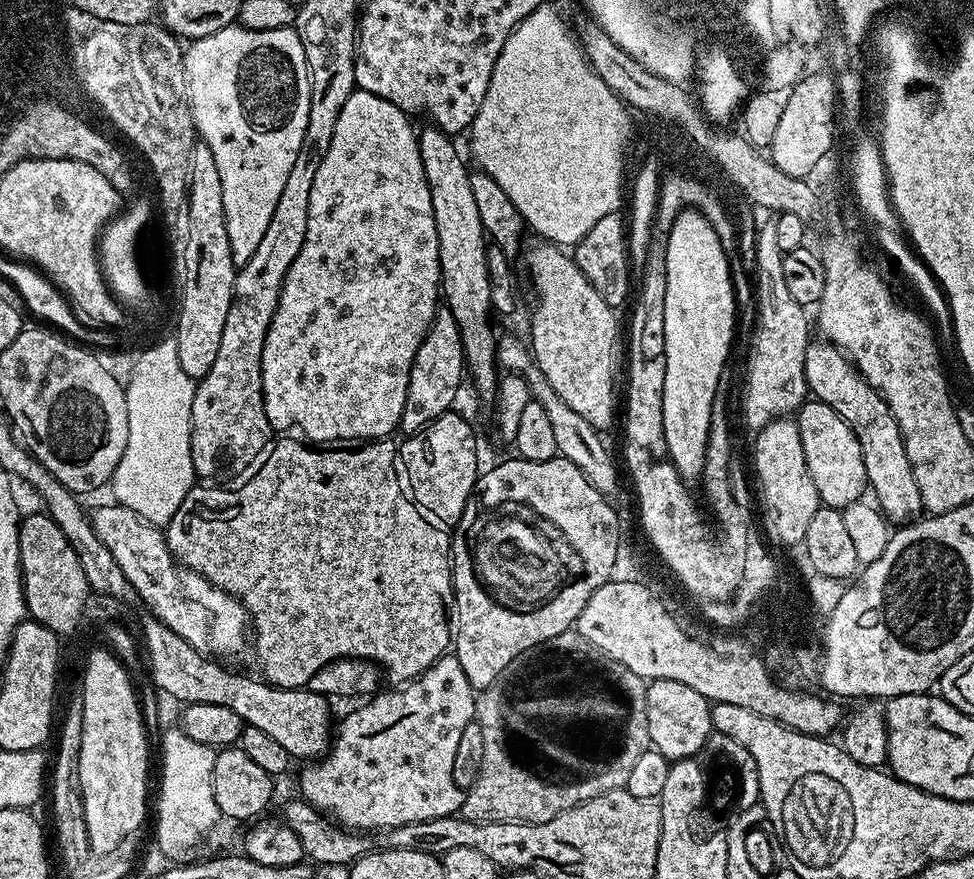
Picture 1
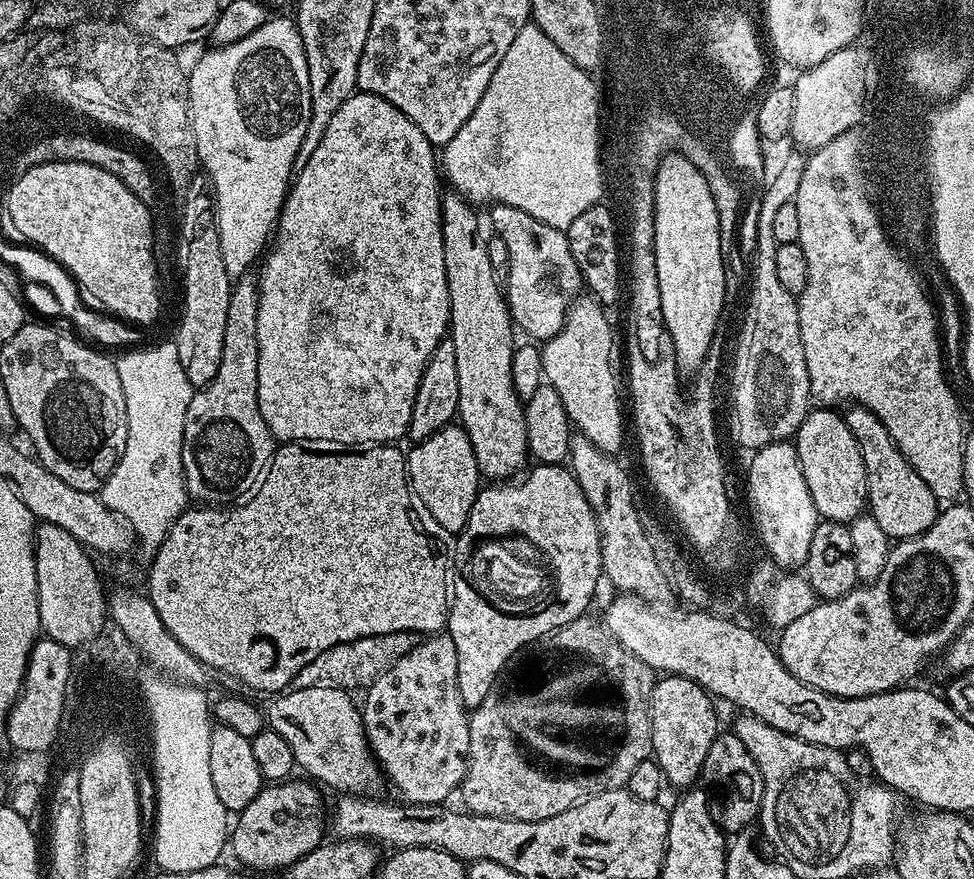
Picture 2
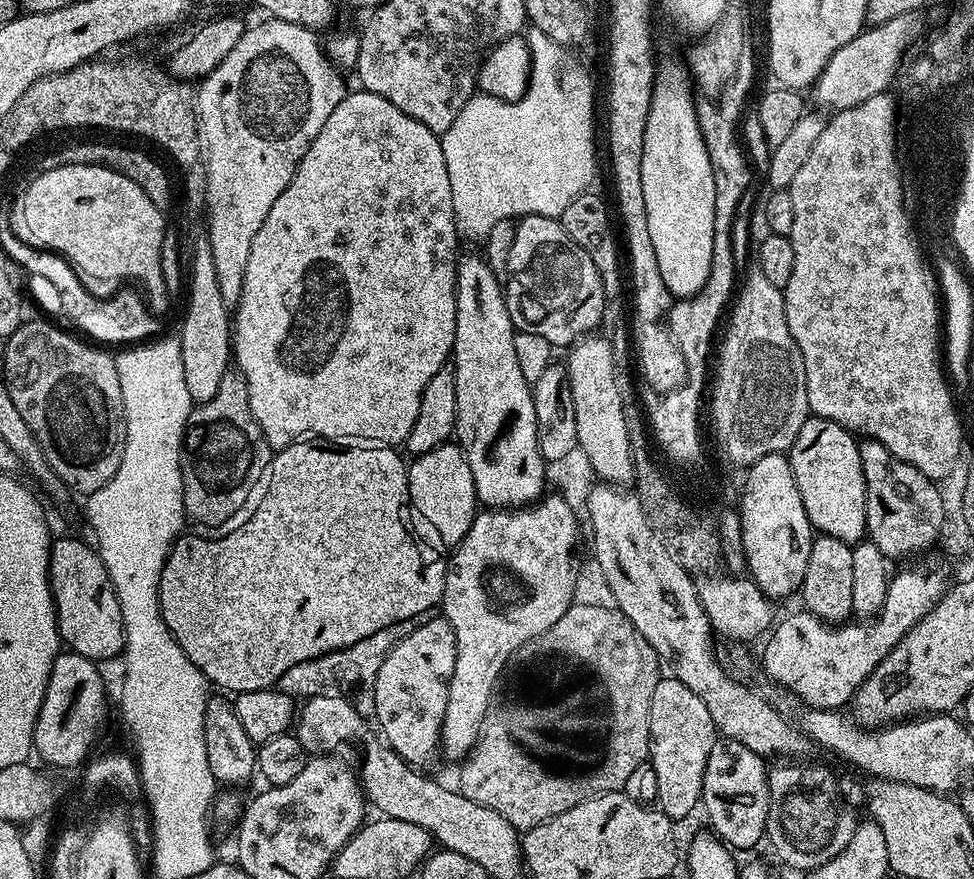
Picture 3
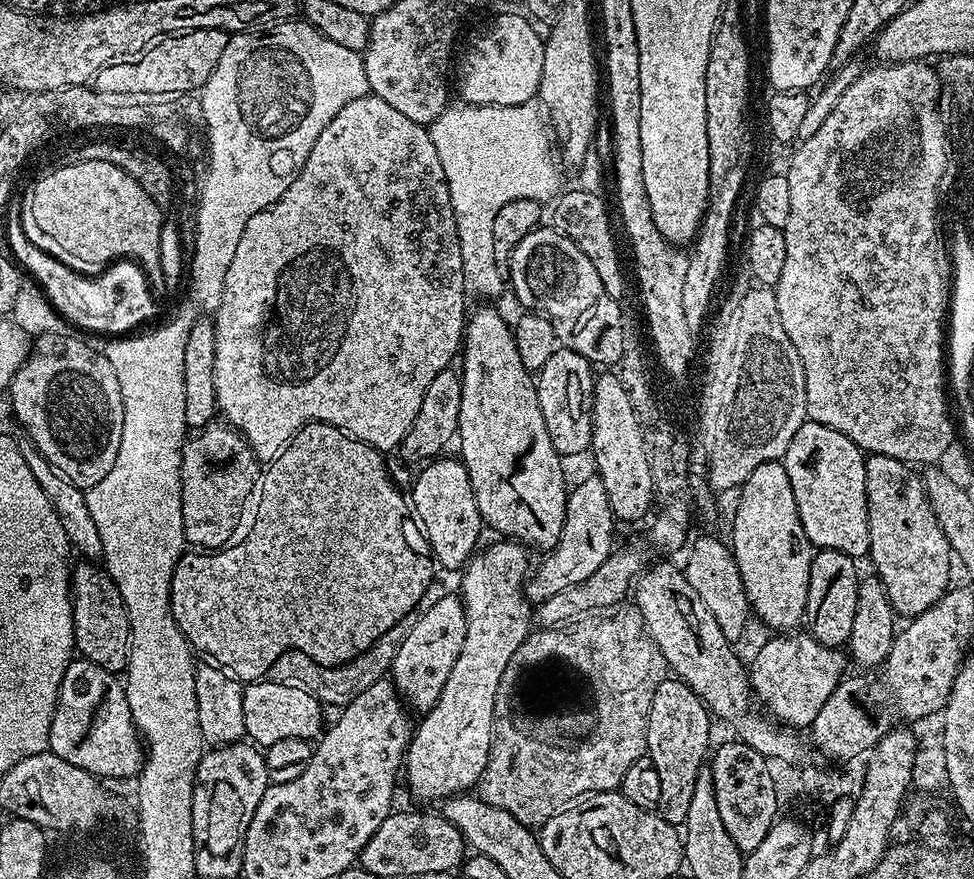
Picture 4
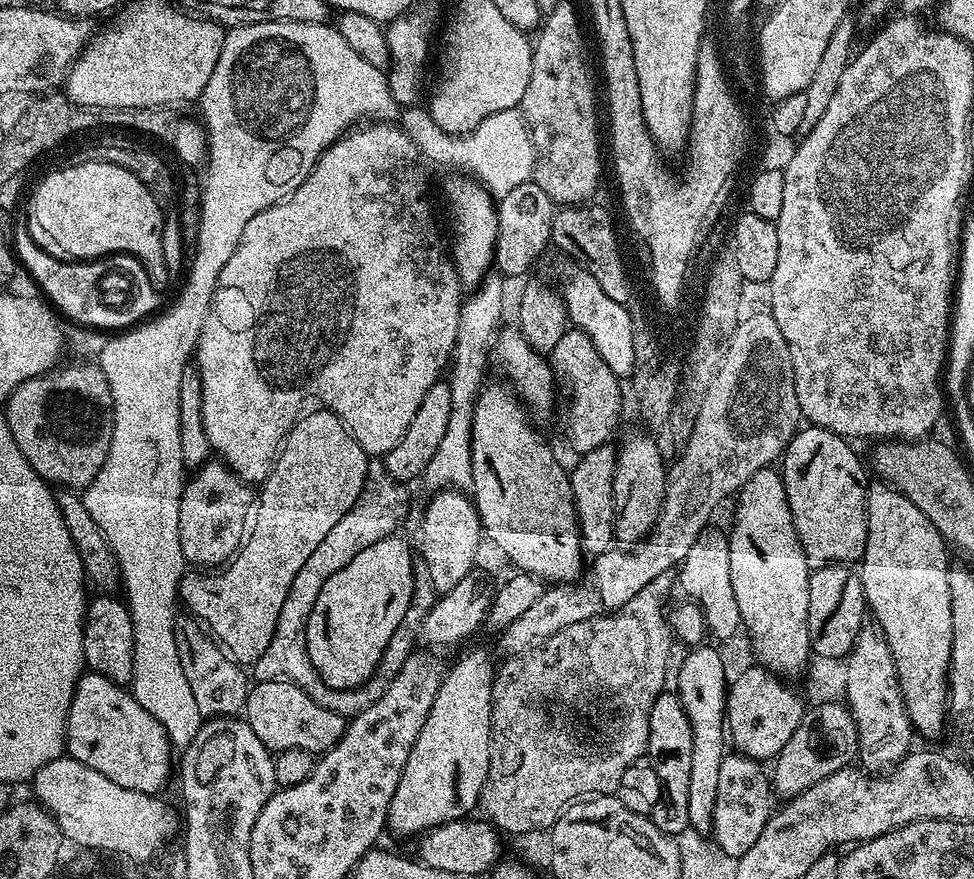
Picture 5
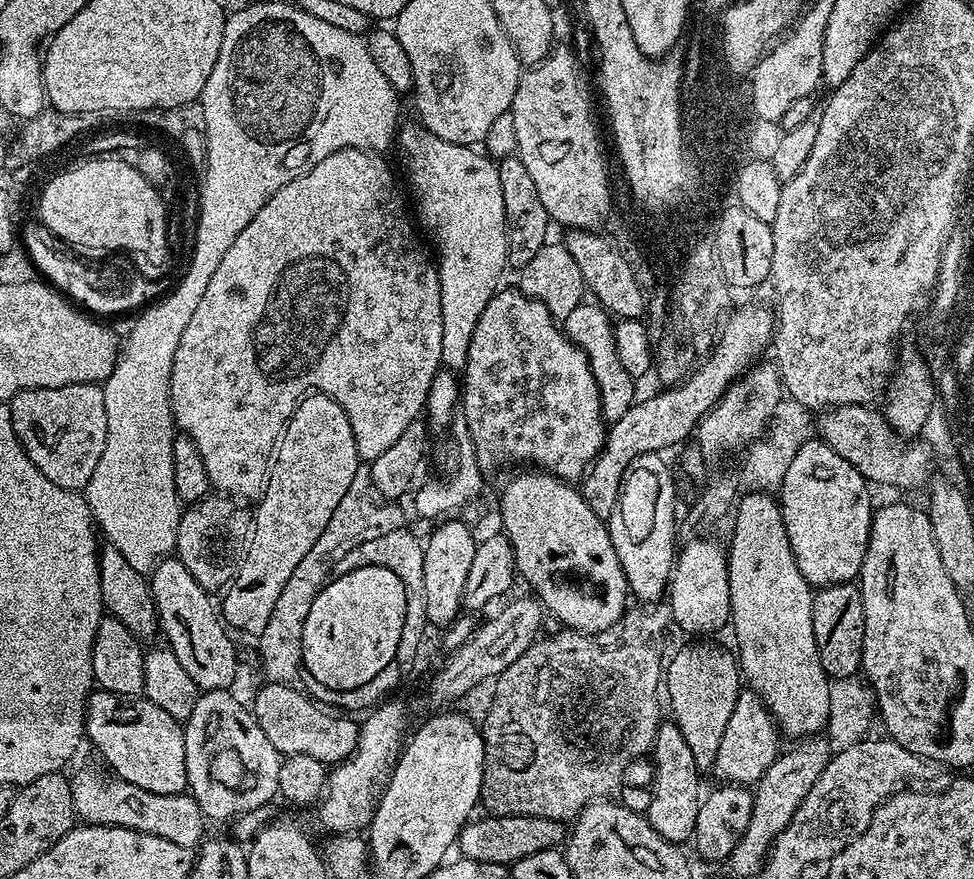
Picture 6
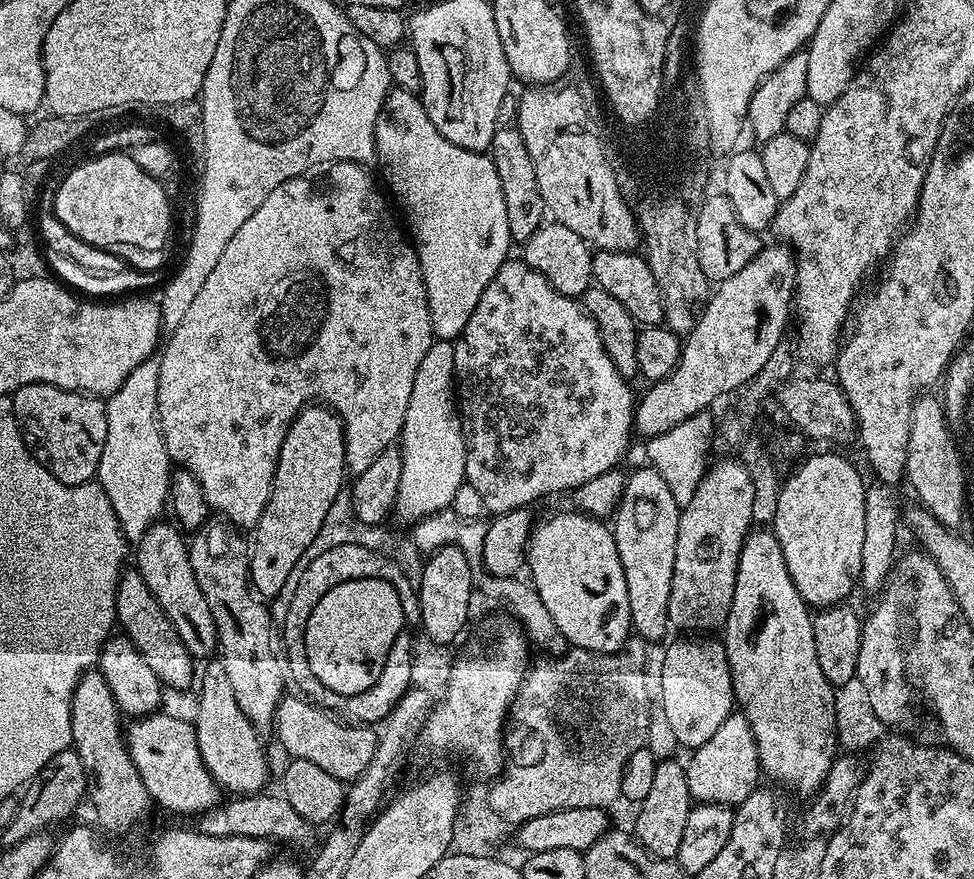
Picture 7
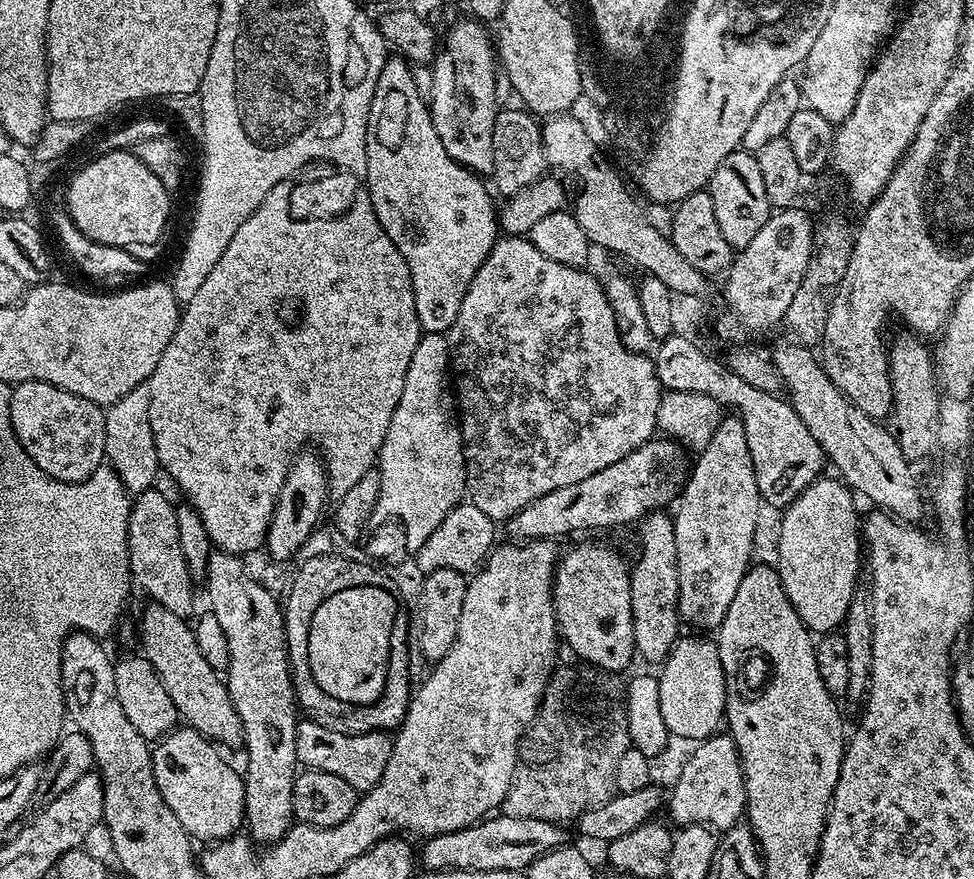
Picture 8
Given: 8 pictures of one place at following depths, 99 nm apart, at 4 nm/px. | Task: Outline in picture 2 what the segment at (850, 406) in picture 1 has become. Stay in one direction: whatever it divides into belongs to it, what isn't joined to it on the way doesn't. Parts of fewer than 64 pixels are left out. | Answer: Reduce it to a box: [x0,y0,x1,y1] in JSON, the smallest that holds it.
[843,406,938,538]

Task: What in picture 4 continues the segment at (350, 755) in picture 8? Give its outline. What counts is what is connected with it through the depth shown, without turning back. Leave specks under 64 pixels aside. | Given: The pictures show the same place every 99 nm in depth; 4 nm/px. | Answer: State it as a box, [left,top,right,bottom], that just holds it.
[242,679,325,749]

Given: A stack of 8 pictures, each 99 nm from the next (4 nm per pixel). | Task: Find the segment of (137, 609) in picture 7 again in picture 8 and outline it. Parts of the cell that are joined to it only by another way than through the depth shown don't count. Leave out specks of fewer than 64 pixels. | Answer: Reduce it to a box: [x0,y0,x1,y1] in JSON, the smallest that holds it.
[139,603,244,748]

